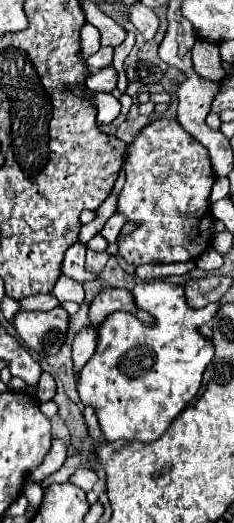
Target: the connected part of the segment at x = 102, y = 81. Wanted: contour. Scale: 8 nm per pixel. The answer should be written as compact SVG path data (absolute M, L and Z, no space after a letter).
M107 66L103 70L93 72L87 78L87 88L91 88L93 92L111 92L117 86L117 70L113 66Z

